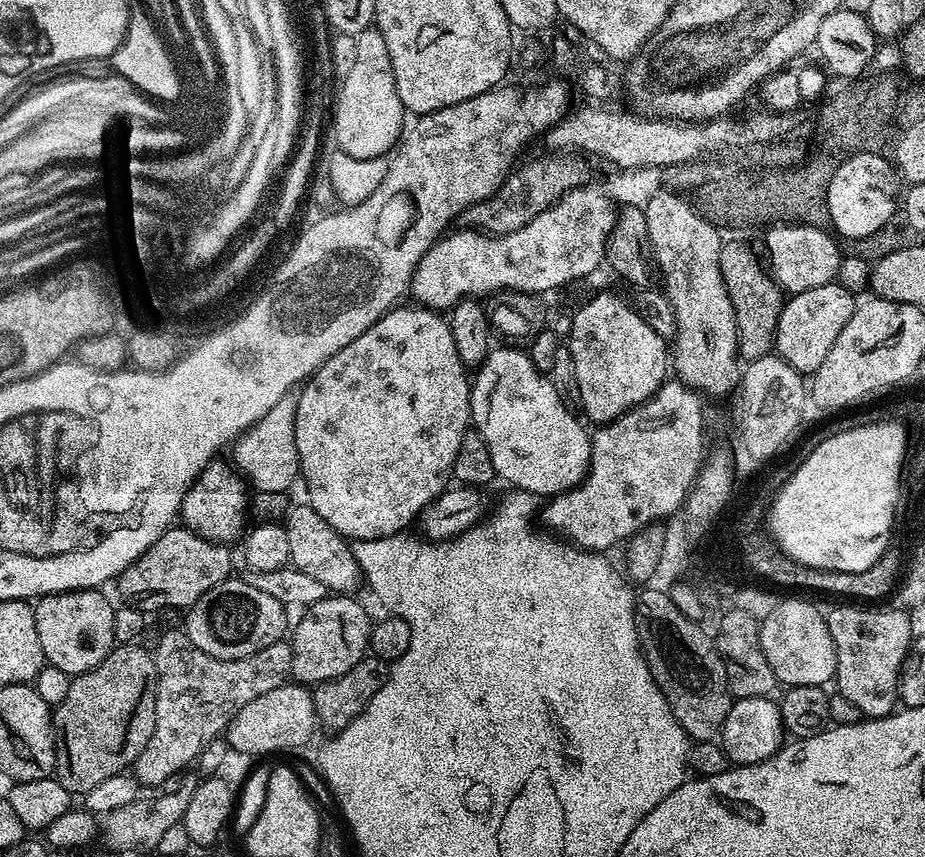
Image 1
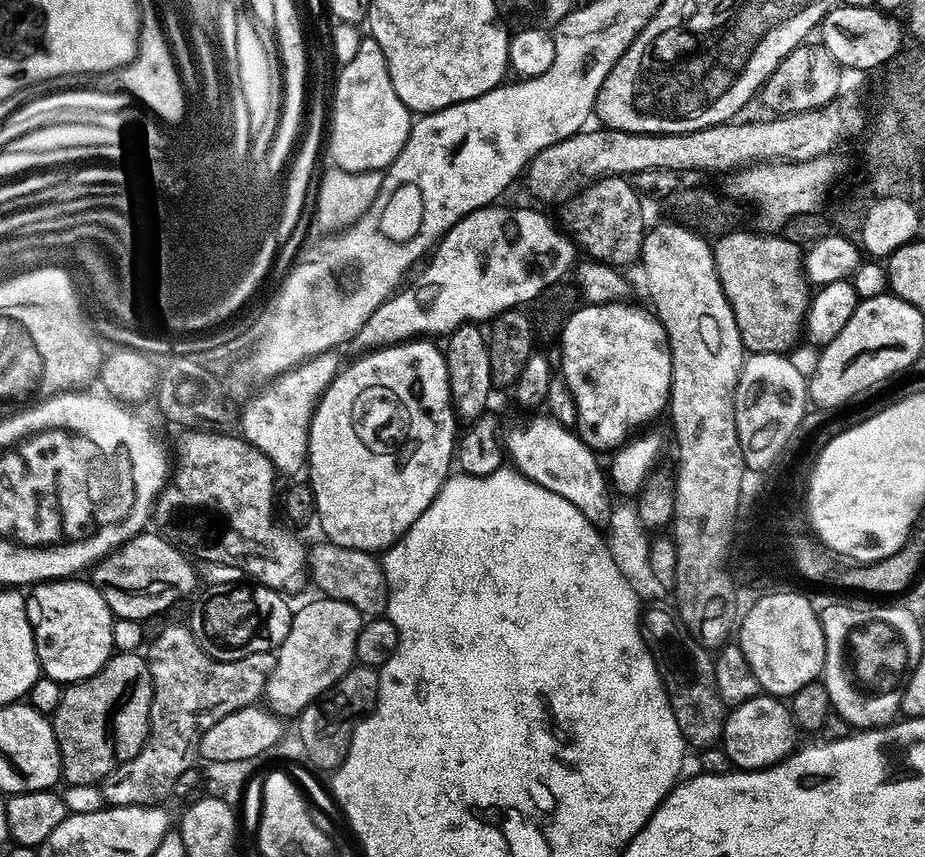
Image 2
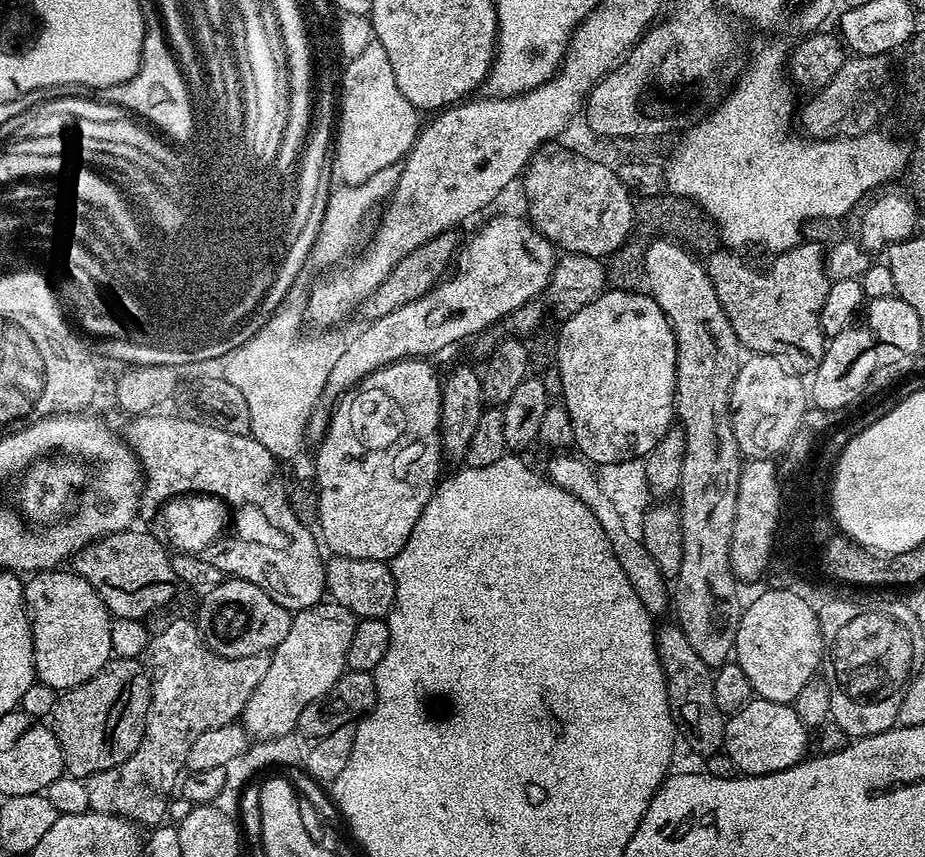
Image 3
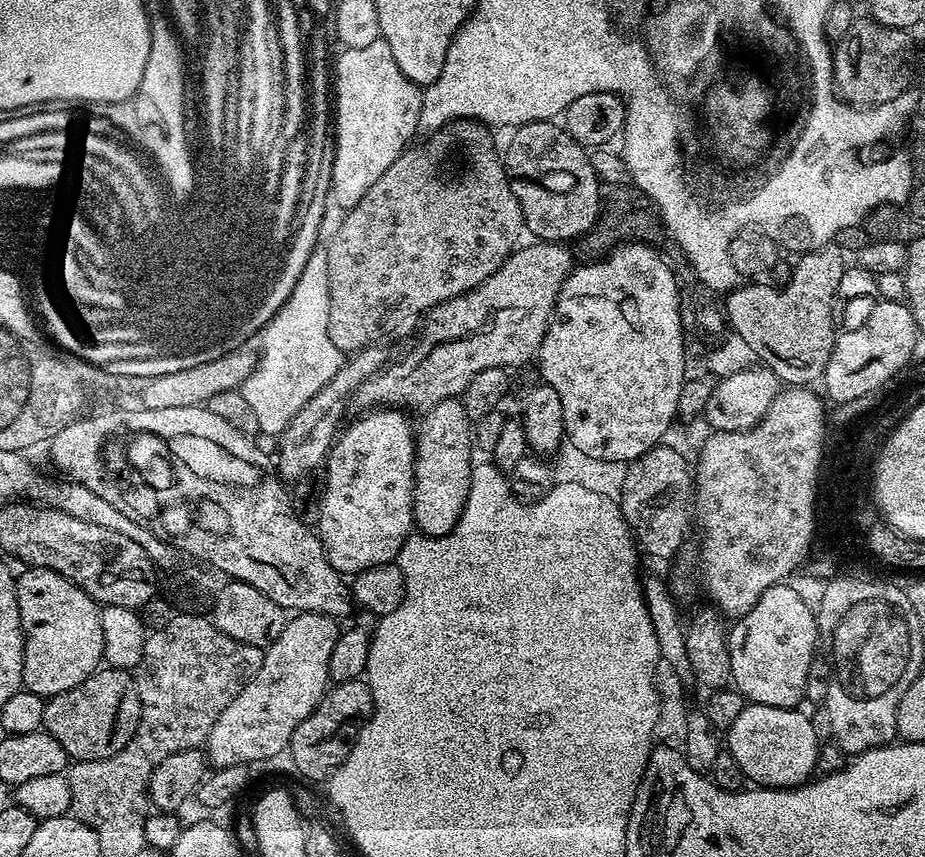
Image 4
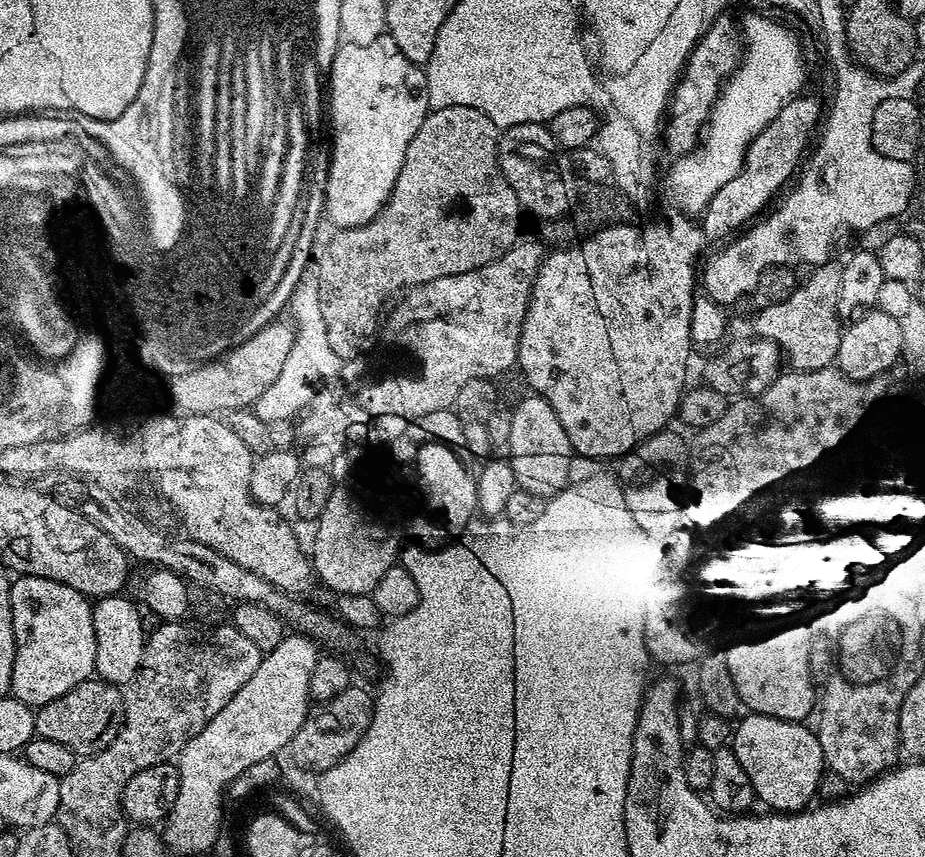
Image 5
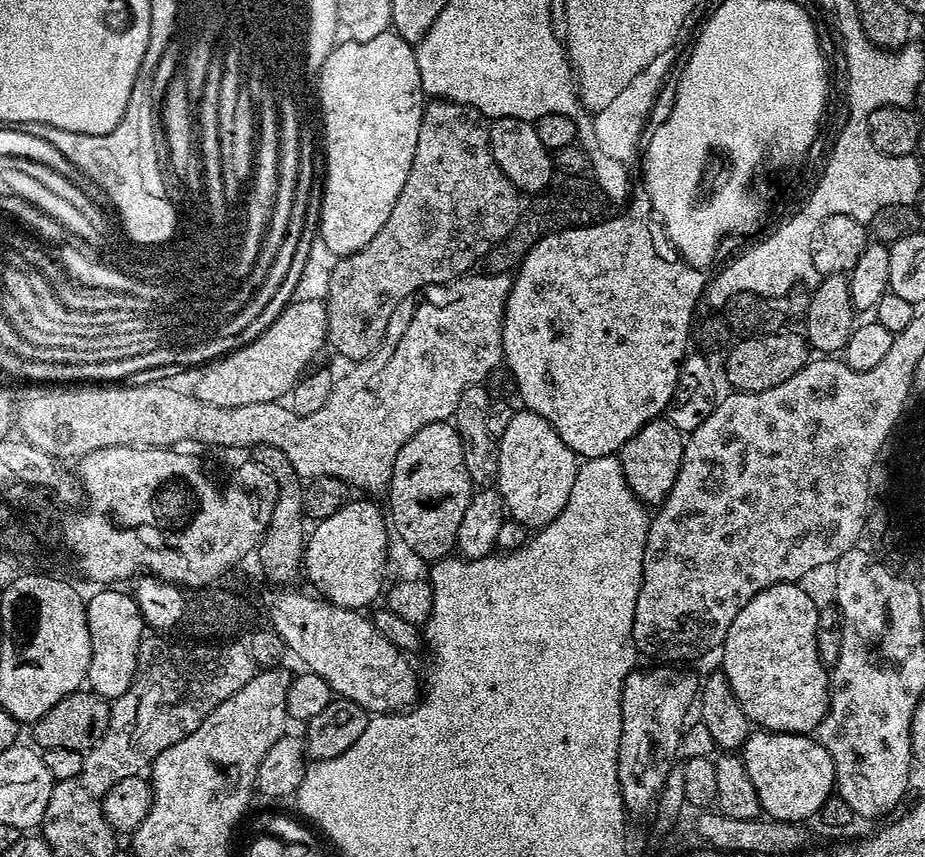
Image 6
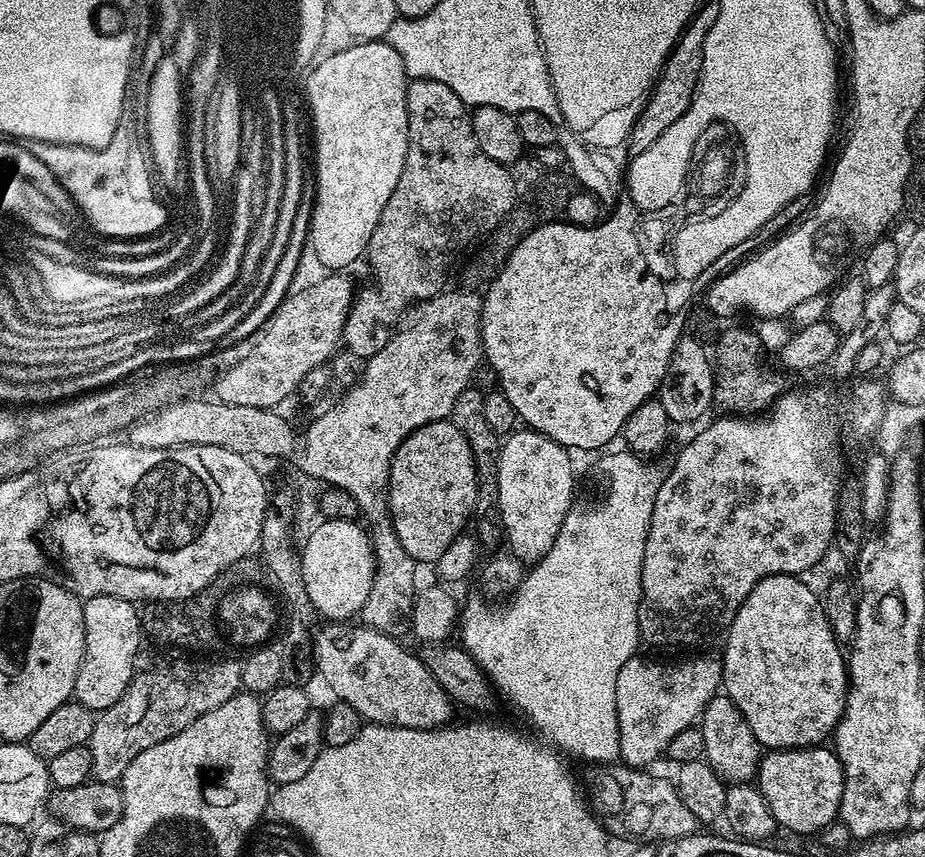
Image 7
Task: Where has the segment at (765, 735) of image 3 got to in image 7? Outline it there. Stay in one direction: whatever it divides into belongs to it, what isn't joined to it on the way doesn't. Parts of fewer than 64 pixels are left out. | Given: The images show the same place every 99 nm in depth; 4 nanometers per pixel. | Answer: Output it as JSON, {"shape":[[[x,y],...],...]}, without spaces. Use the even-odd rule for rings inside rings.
{"shape":[[[828,746],[777,748],[761,755],[758,787],[781,829],[819,834],[840,815],[844,771]]]}

